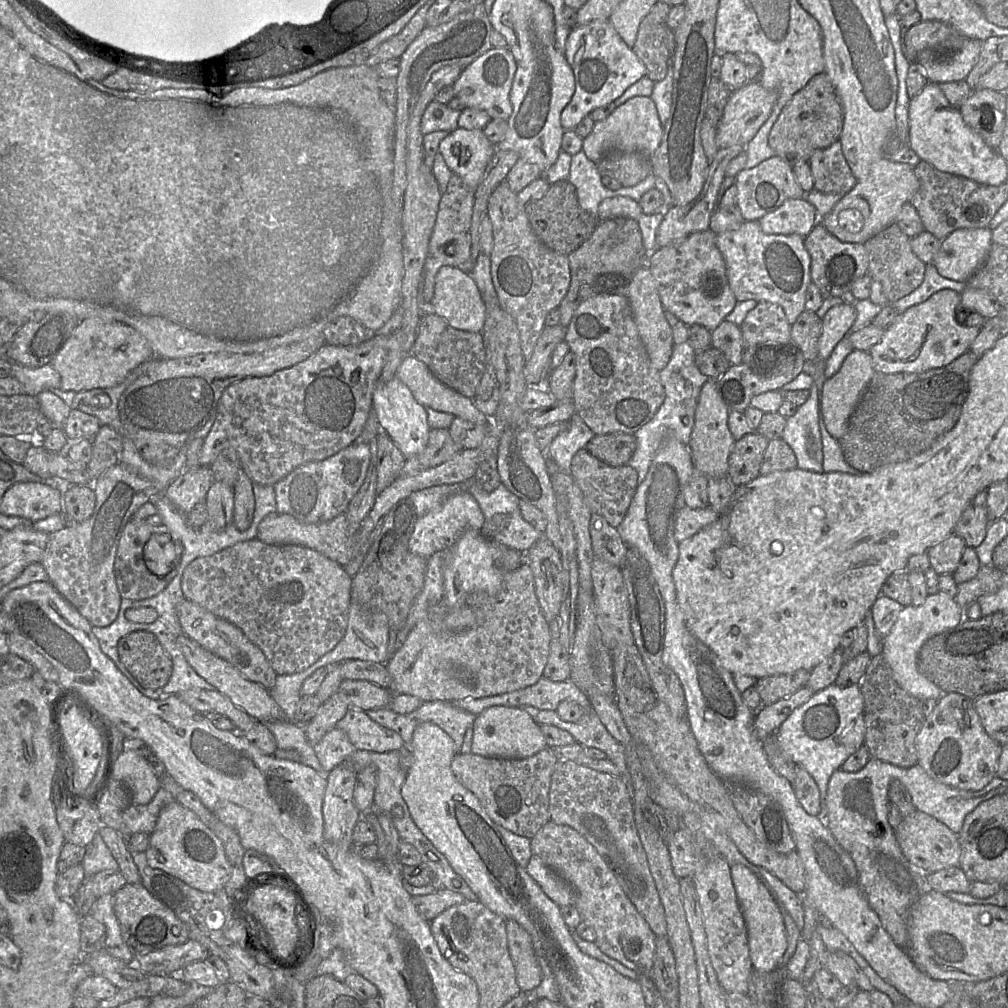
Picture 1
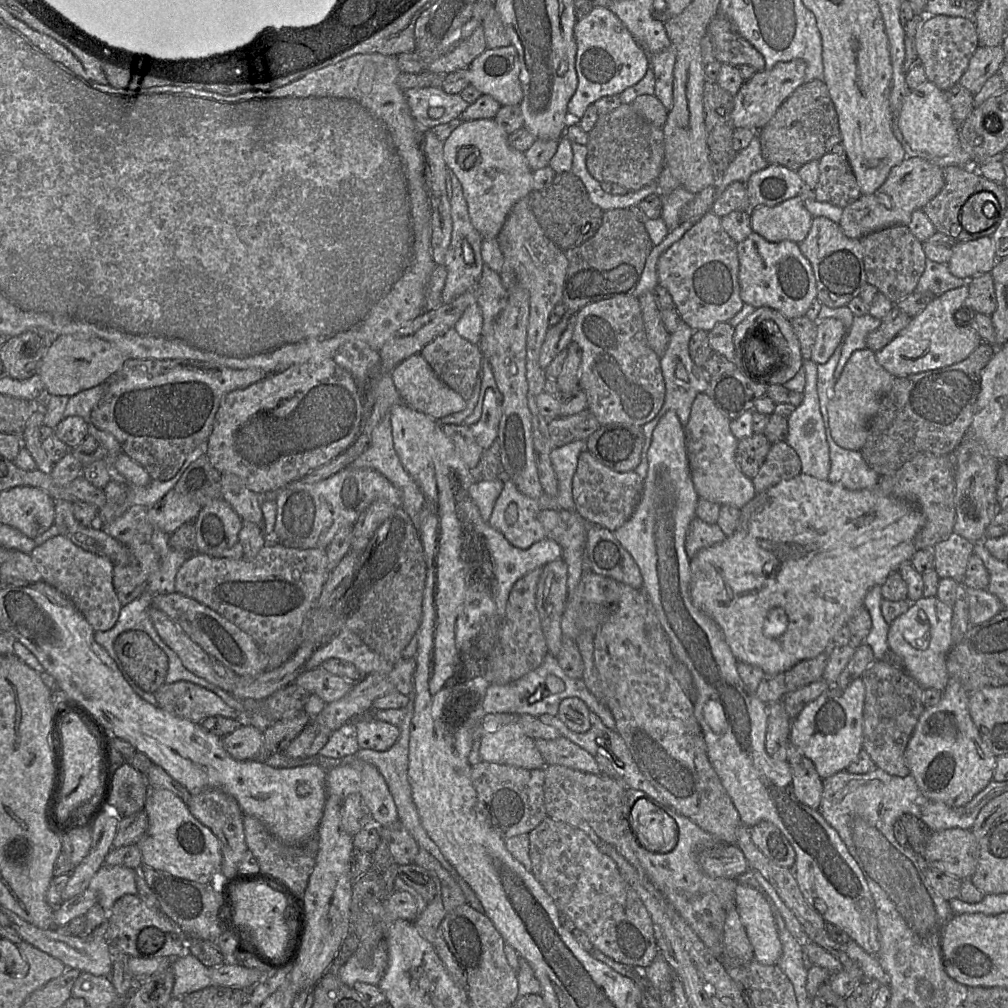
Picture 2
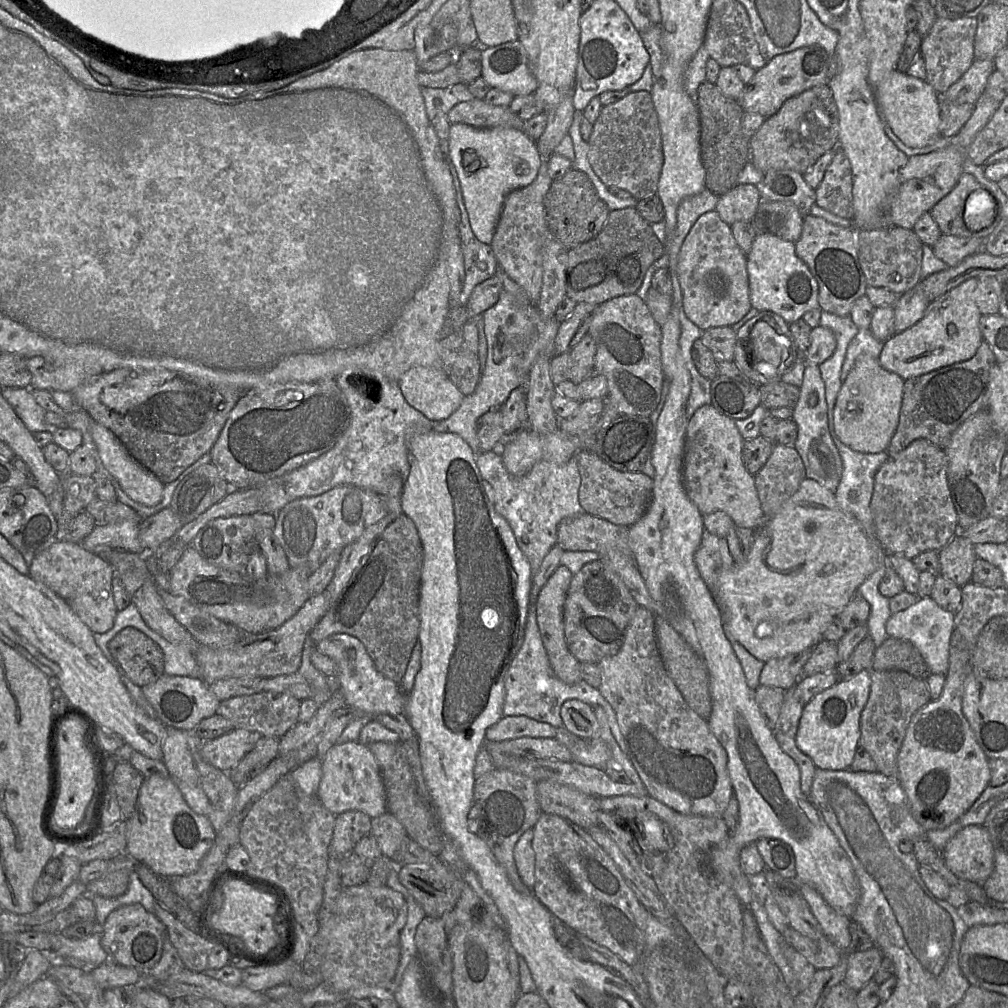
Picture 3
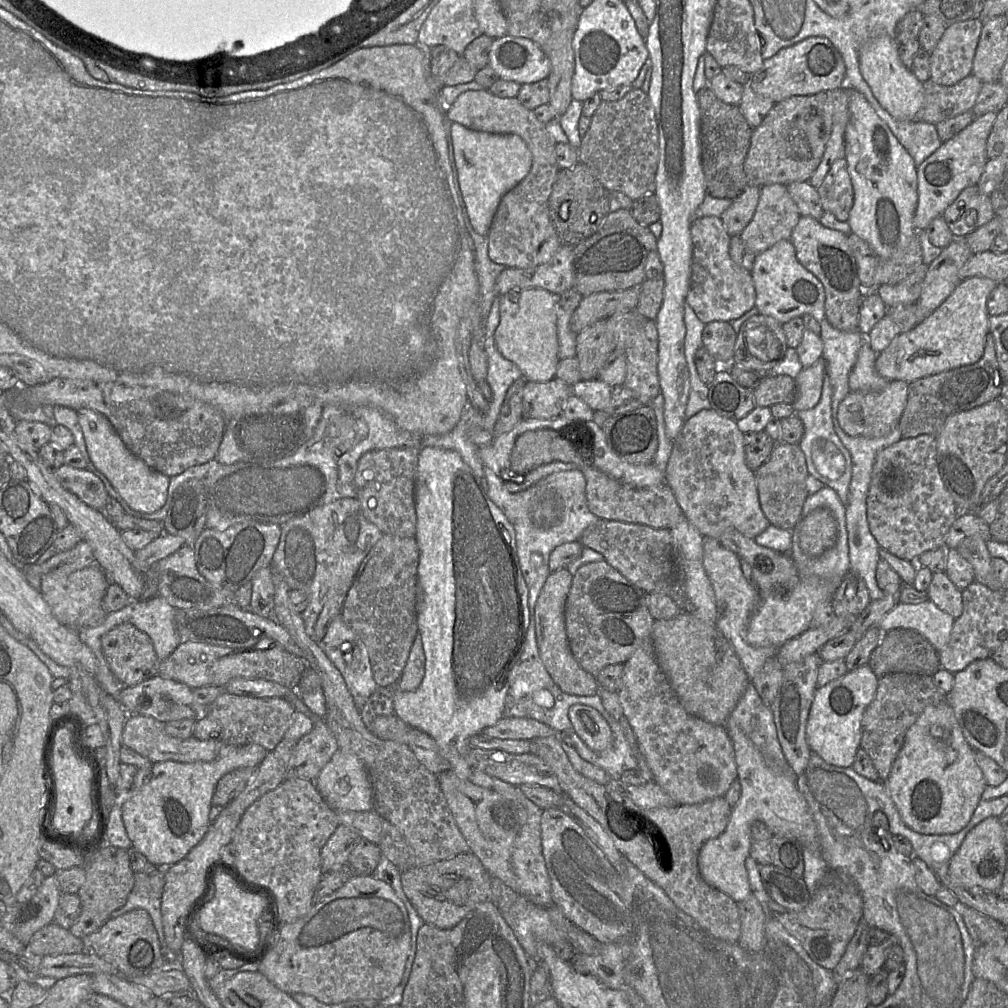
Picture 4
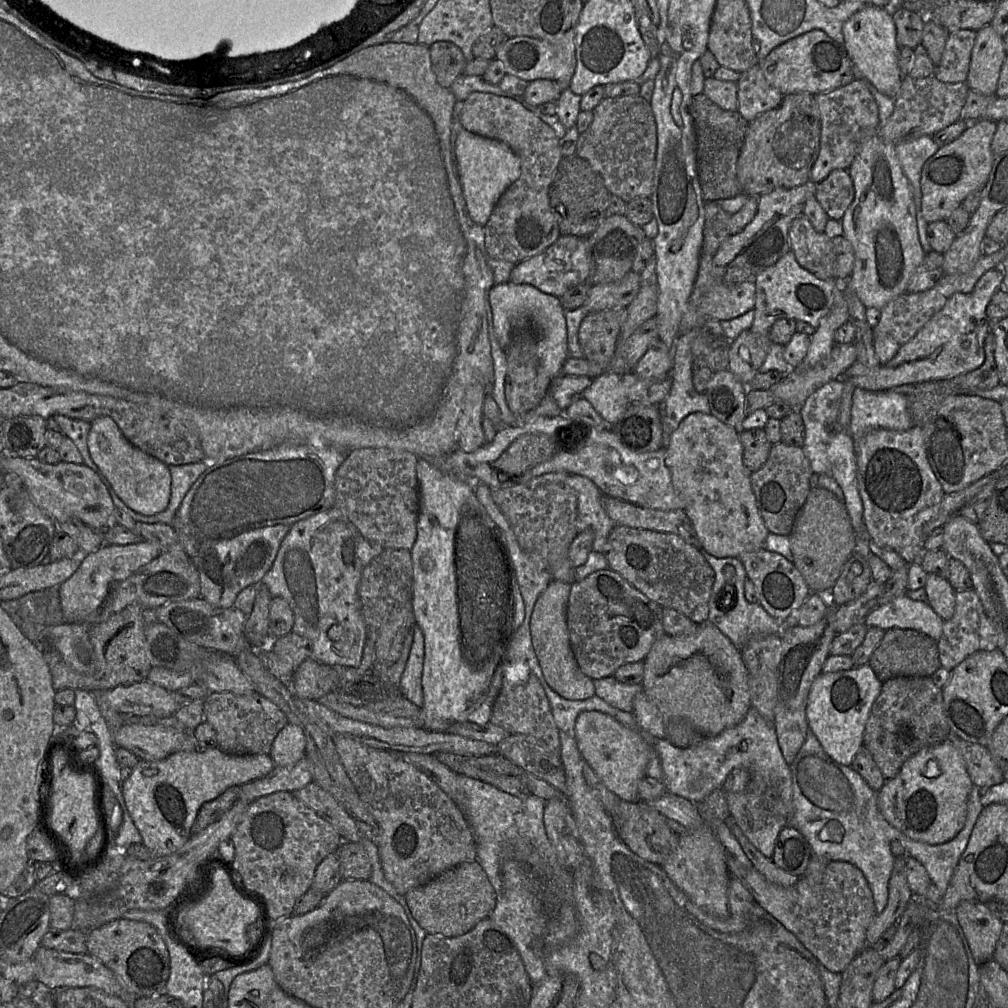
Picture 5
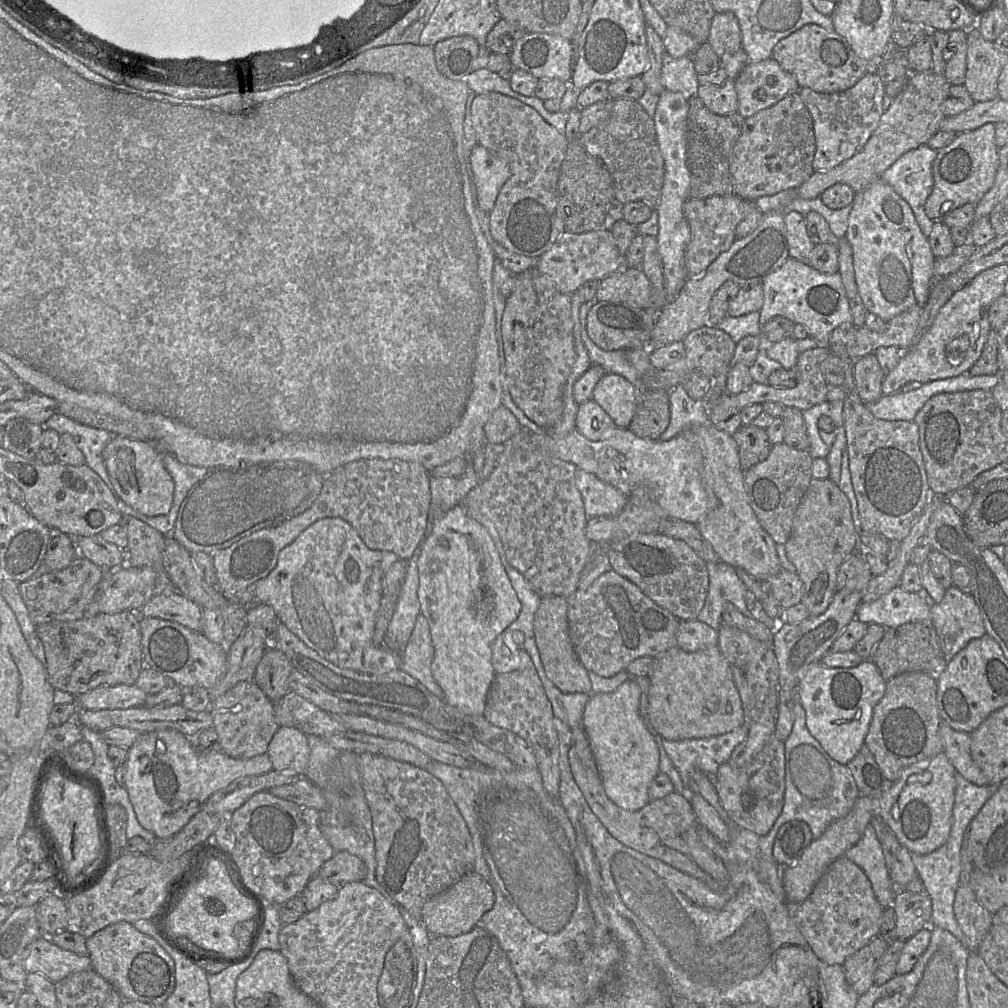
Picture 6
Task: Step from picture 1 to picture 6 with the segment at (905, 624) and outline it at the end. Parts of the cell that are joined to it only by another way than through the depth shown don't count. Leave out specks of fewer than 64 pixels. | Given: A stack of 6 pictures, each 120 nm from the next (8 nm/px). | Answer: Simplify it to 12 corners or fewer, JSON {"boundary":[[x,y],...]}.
{"boundary":[[898,585],[855,617],[893,628],[931,621],[930,606]]}

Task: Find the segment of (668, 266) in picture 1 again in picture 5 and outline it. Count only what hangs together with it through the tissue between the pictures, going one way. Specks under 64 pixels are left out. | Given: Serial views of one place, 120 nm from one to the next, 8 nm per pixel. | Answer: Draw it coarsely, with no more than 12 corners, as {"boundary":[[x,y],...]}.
{"boundary":[[701,250],[690,303],[705,320],[754,309],[754,280],[713,277]]}

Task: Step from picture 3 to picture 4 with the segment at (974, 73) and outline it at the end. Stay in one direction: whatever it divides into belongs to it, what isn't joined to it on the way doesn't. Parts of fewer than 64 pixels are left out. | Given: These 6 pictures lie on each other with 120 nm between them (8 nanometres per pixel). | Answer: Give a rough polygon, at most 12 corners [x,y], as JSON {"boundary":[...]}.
{"boundary":[[923,82],[916,120],[937,124],[972,111],[983,83]]}

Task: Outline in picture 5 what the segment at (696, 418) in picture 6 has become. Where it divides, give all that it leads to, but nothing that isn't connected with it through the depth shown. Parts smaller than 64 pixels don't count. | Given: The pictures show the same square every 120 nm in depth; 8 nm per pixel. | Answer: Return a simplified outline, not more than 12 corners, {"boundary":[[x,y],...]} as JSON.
{"boundary":[[701,329],[679,334],[672,348],[672,386],[660,407],[664,440],[687,415],[710,414],[695,390],[691,345]]}

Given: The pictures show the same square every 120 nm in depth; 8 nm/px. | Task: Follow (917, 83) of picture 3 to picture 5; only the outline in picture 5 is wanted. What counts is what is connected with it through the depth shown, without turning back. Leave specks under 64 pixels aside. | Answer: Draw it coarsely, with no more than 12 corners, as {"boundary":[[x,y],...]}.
{"boundary":[[864,6],[843,24],[846,52],[877,91],[904,75],[892,15]]}

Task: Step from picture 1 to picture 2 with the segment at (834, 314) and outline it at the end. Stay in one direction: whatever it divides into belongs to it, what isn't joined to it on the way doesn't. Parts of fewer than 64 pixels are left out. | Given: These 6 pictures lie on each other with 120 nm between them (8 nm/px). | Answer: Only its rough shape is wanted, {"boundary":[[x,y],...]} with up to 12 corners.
{"boundary":[[836,318],[818,320],[810,360],[826,363],[844,337]]}

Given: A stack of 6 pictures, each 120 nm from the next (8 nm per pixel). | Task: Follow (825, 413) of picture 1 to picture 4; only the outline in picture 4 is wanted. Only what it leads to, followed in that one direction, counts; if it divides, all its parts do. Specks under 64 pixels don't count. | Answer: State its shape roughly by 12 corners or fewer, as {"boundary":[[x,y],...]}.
{"boundary":[[908,383],[850,391],[837,420],[849,436],[879,438],[898,427]]}

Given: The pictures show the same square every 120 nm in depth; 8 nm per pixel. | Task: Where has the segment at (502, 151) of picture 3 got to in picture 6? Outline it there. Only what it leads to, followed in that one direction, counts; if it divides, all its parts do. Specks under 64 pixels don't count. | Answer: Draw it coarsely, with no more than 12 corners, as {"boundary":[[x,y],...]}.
{"boundary":[[478,144],[470,164],[478,204],[490,213],[508,162]]}

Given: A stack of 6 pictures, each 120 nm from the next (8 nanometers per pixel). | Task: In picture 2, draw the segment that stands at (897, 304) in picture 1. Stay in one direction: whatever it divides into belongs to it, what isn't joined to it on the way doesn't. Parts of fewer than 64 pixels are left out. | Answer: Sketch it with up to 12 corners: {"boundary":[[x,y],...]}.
{"boundary":[[926,258],[914,291],[939,296],[966,280],[952,275],[947,264]]}

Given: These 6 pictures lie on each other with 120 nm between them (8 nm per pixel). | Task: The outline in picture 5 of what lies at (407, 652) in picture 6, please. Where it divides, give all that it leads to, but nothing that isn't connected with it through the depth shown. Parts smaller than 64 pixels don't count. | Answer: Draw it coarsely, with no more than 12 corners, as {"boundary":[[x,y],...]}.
{"boundary":[[413,626],[413,643],[399,692],[423,705],[424,634]]}

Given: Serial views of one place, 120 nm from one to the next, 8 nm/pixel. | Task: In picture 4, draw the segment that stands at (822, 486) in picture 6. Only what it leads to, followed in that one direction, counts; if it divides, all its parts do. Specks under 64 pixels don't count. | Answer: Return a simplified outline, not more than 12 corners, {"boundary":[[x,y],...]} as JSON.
{"boundary":[[825,508],[801,517],[791,531],[809,556],[822,555],[837,539]]}

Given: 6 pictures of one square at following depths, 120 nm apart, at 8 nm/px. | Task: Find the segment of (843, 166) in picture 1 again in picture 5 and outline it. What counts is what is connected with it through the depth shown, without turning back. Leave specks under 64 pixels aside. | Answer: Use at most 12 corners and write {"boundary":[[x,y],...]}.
{"boundary":[[834,169],[816,184],[815,197],[841,220],[855,195],[847,169]]}

